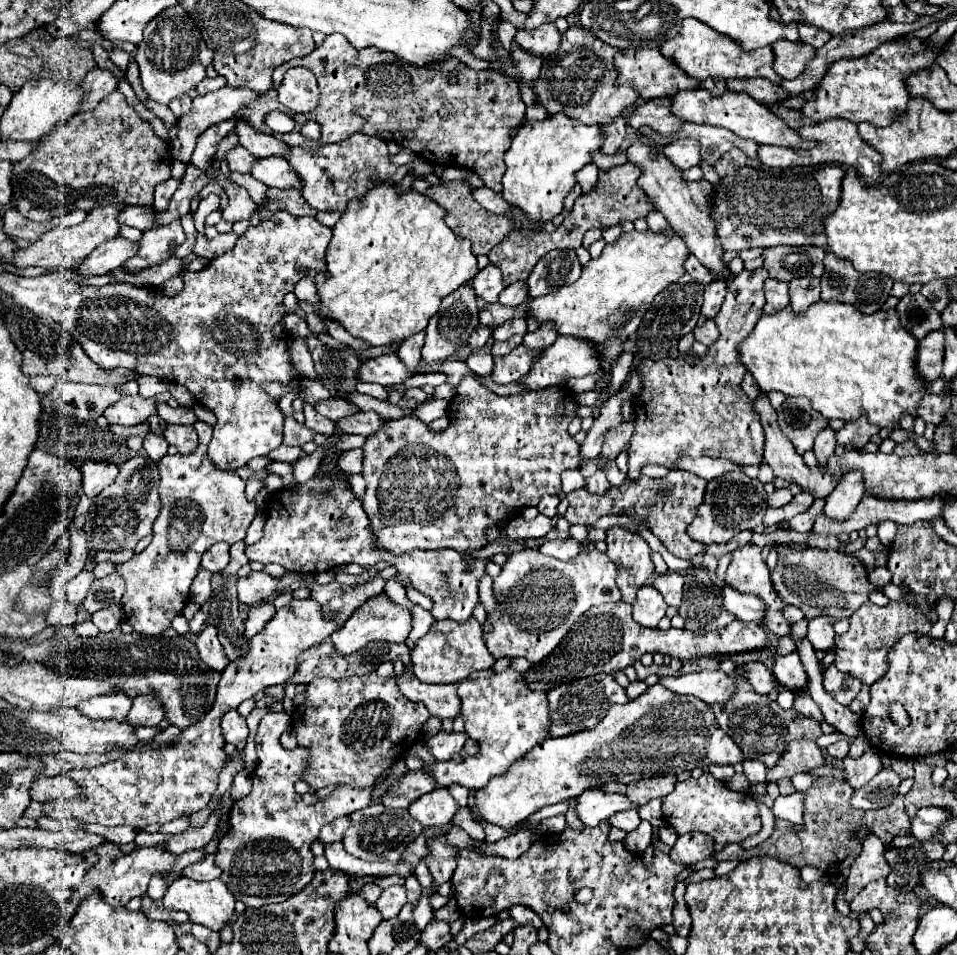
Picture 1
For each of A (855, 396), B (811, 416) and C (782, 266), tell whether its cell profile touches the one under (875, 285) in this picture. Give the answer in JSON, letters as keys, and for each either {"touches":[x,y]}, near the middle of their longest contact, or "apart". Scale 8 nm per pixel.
{"A":{"touches":[852,304]},"B":"apart","C":{"touches":[823,263]}}

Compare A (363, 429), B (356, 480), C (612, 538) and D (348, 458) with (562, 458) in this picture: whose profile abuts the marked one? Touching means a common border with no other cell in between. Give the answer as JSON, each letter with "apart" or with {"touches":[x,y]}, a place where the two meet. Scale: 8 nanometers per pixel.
{"A":{"touches":[378,431]},"B":{"touches":[365,485]},"C":"apart","D":{"touches":[362,460]}}

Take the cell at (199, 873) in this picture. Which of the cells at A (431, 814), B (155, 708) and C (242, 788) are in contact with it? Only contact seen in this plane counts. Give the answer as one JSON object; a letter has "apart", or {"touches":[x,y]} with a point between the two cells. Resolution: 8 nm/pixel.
{"A":"apart","B":"apart","C":"apart"}

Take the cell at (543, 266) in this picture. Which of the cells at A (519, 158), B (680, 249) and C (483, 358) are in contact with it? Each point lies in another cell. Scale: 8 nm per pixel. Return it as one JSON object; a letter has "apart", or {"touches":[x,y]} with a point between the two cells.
{"A":"apart","B":{"touches":[561,287]},"C":"apart"}

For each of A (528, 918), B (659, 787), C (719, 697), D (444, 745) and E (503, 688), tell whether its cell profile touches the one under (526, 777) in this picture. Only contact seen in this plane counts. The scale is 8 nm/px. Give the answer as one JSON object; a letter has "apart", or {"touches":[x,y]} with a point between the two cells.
{"A":"apart","B":{"touches":[653,776]},"C":{"touches":[684,694]},"D":"apart","E":{"touches":[513,764]}}

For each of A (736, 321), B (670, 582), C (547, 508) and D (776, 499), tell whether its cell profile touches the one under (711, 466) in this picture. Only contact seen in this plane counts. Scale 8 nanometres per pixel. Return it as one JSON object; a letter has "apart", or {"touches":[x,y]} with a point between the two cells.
{"A":{"touches":[711,457]},"B":"apart","C":"apart","D":"apart"}

